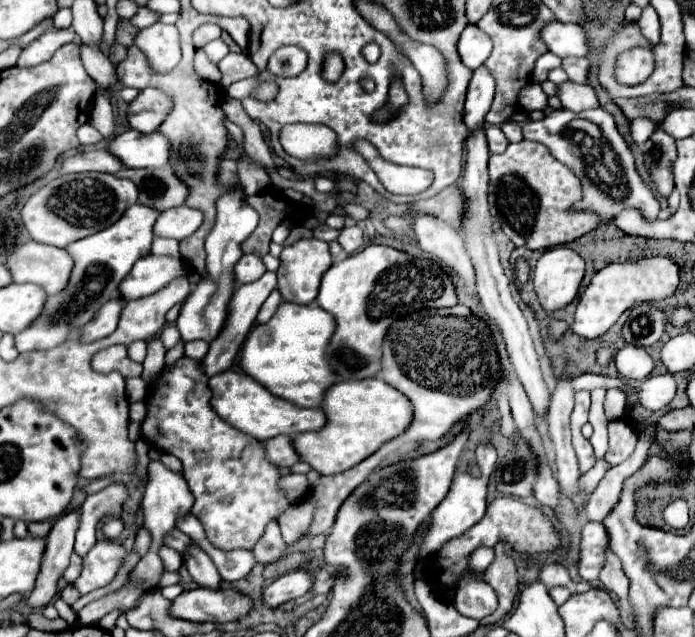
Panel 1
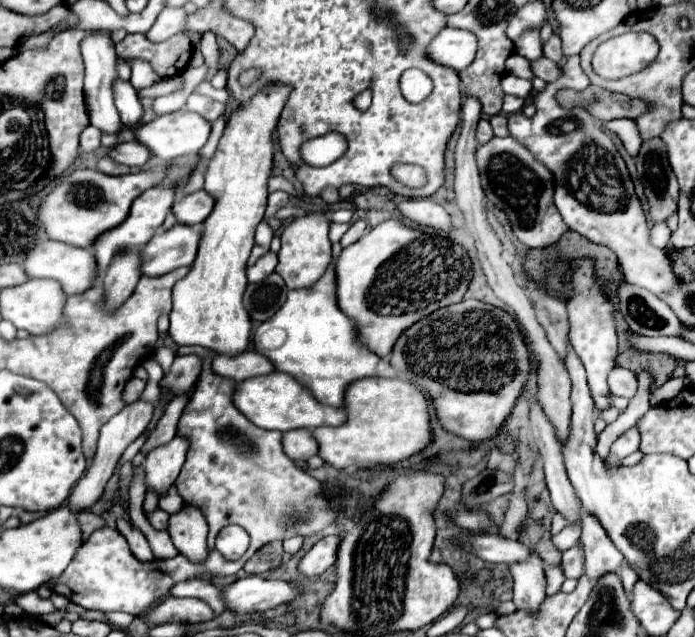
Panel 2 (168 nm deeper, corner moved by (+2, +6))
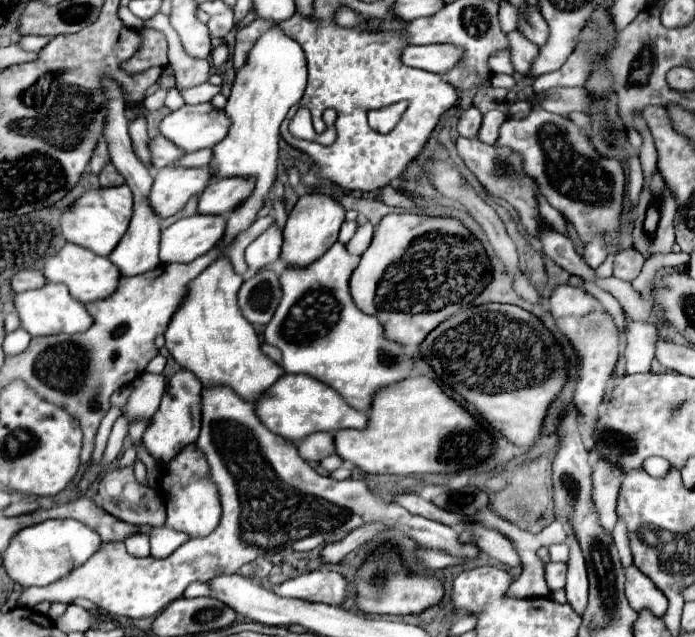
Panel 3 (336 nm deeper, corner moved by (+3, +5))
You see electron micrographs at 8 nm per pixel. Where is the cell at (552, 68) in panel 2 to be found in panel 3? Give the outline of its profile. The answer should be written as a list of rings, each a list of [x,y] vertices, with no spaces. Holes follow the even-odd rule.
[[[513,32],[513,34],[507,34],[511,46],[509,46],[509,52],[511,52],[511,62],[515,66],[517,72],[521,74],[529,74],[535,58],[539,56],[539,48],[533,46],[533,42],[529,42],[525,36],[521,36],[519,32]]]

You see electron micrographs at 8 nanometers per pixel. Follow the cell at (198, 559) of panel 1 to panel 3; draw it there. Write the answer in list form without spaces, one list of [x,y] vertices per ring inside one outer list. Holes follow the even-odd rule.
[[[195,444],[187,446],[181,452],[181,456],[177,454],[177,458],[173,458],[173,462],[169,462],[169,466],[165,468],[165,472],[161,476],[159,490],[163,496],[167,496],[167,500],[165,500],[167,522],[165,524],[169,528],[173,528],[177,532],[185,532],[185,534],[189,534],[189,538],[203,538],[215,530],[219,516],[221,516],[217,488],[213,486],[213,482],[209,482],[205,458],[201,458]]]

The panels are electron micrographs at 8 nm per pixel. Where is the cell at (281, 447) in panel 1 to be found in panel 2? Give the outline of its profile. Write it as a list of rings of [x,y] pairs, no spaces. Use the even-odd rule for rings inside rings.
[[[294,429],[284,433],[284,453],[292,461],[308,461],[310,457],[318,455],[318,441],[306,429]]]

